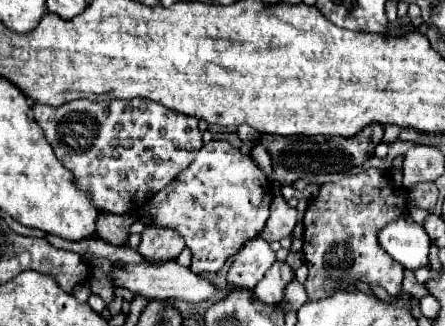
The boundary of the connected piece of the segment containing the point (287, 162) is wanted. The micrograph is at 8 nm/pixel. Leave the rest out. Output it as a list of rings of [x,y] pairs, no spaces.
[[[372,123],[364,127],[354,137],[348,139],[324,139],[324,137],[280,137],[280,135],[262,135],[260,143],[266,147],[270,159],[272,159],[272,187],[278,191],[282,185],[290,185],[296,179],[310,177],[314,173],[336,173],[336,171],[348,171],[352,167],[362,165],[376,149],[376,145],[382,141],[382,125]]]

